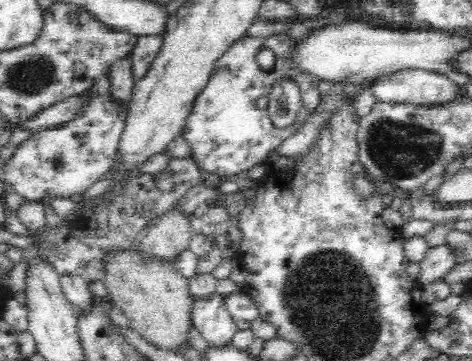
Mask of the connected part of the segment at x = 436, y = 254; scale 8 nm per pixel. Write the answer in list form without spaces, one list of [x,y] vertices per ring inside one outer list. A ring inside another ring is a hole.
[[[446,244],[431,246],[420,262],[420,271],[415,279],[420,285],[425,286],[429,282],[435,282],[445,274],[449,274],[456,264],[456,251]]]

